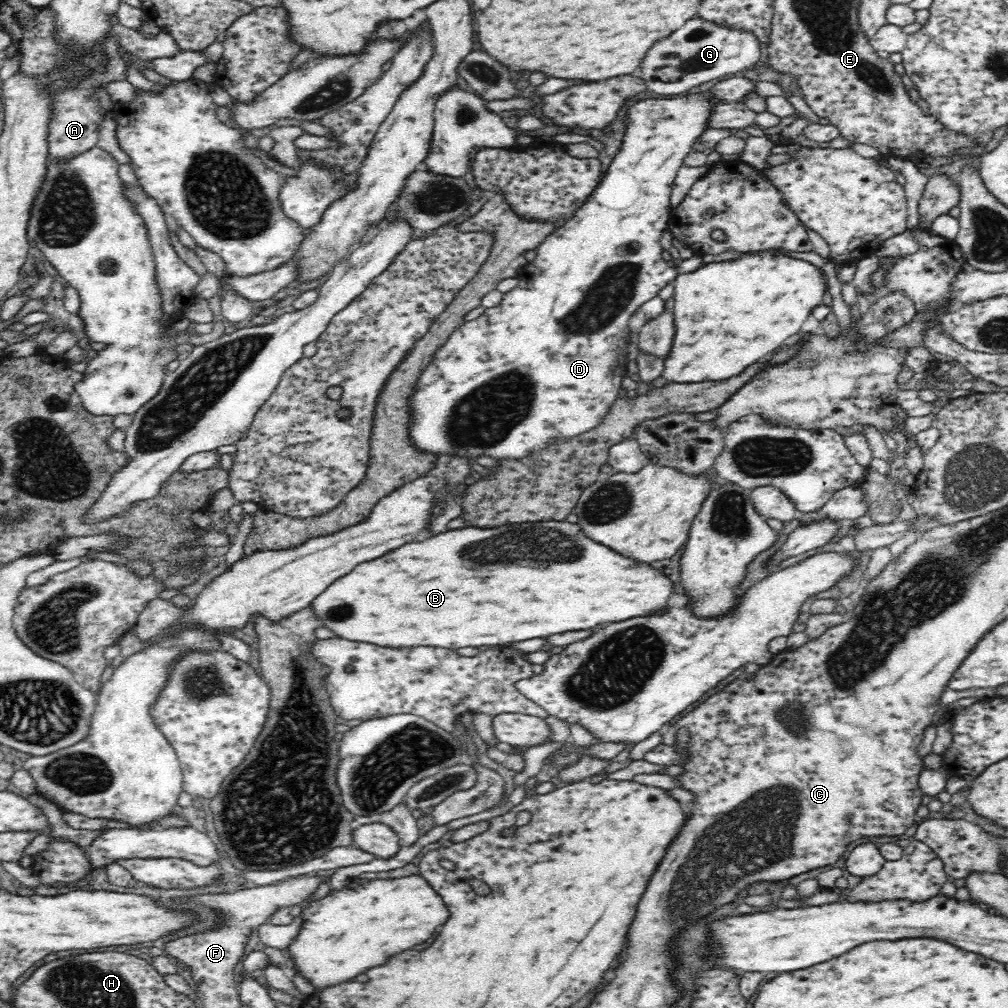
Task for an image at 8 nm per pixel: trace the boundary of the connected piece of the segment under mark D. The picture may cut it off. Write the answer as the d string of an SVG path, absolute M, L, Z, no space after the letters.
M706 90L706 92L698 92L698 94L686 94L686 96L682 96L682 98L661 98L661 99L648 99L642 100L640 104L633 105L632 108L629 109L628 117L627 117L627 127L625 130L624 141L622 142L622 146L620 146L620 150L618 150L618 154L612 158L612 162L608 166L608 170L606 170L606 174L601 176L600 182L596 185L596 188L587 196L587 199L580 205L580 208L576 210L573 215L565 220L563 223L560 224L558 228L555 229L553 234L546 235L544 240L535 248L536 250L536 257L530 263L527 263L520 272L518 276L518 284L510 291L503 294L503 298L500 304L490 307L485 310L485 312L478 316L476 319L472 319L468 322L464 322L463 326L460 326L456 332L452 332L451 338L448 340L447 344L444 344L441 350L437 353L436 359L432 360L432 363L426 370L424 370L424 374L420 376L420 380L418 380L418 388L416 388L416 394L412 396L412 400L410 400L410 407L412 407L412 416L410 416L410 437L414 439L414 443L420 447L420 449L424 449L424 451L432 451L436 453L440 453L441 455L456 455L457 457L464 457L468 458L478 458L480 456L490 456L492 458L509 458L509 459L519 459L520 457L526 456L528 453L535 451L536 448L545 447L540 446L540 444L544 444L544 440L548 440L548 436L560 436L560 437L573 437L581 432L586 432L591 428L594 428L600 421L601 418L605 415L605 412L608 412L609 404L612 404L613 400L616 400L618 397L618 392L621 390L621 380L624 376L628 375L627 370L627 363L628 356L629 356L629 345L630 345L630 327L629 327L629 320L630 316L644 304L644 302L648 302L652 300L655 296L658 296L658 292L667 284L672 284L673 280L676 277L683 273L688 273L694 271L700 266L702 266L703 260L701 256L696 256L695 254L692 255L692 258L688 258L688 260L683 260L678 266L672 265L670 262L666 262L662 259L662 247L660 246L660 238L662 238L662 232L668 229L669 220L671 218L671 211L673 210L670 207L670 192L672 190L672 184L674 184L674 178L676 178L676 172L680 170L680 166L683 164L684 159L688 154L693 152L694 146L697 144L698 140L701 136L710 128L711 119L713 118L713 113L715 109L722 104L722 100L717 98L711 90Z

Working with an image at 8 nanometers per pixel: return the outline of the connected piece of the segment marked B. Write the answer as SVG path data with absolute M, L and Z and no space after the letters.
M548 520L548 522L526 522L522 524L506 524L500 528L460 528L452 532L444 532L438 536L428 538L426 542L412 542L400 546L386 556L380 556L372 562L364 562L356 566L350 574L336 580L323 594L320 594L311 604L324 622L324 628L334 630L338 636L348 640L364 640L372 644L392 644L392 646L438 646L438 648L480 648L480 646L504 646L510 642L522 642L530 638L546 638L550 634L562 632L578 632L578 630L592 630L600 624L622 622L630 618L642 619L648 616L663 616L668 612L668 600L674 582L658 568L654 568L650 561L638 561L630 556L624 556L616 549L608 548L600 542L594 542L586 536L586 531L578 523L567 521Z

